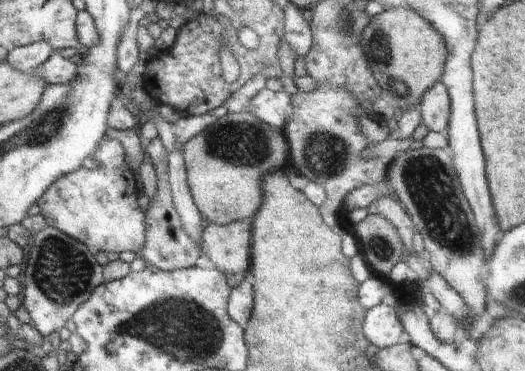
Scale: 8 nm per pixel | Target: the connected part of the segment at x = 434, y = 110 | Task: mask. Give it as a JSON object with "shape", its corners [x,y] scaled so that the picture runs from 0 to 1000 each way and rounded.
{"shape":[[[830,224],[821,243],[802,264],[796,286],[802,332],[817,353],[846,356],[853,348],[853,315],[857,315],[857,261],[842,224]]]}

